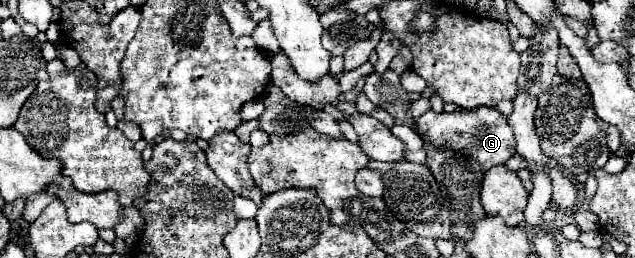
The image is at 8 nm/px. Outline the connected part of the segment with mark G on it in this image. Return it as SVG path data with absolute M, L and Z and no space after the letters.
M475 109L475 111L457 111L457 113L435 113L427 111L417 121L417 131L427 137L435 147L451 147L461 151L473 159L477 159L483 171L503 165L507 159L515 155L515 141L511 127L507 125L505 117L497 109Z

